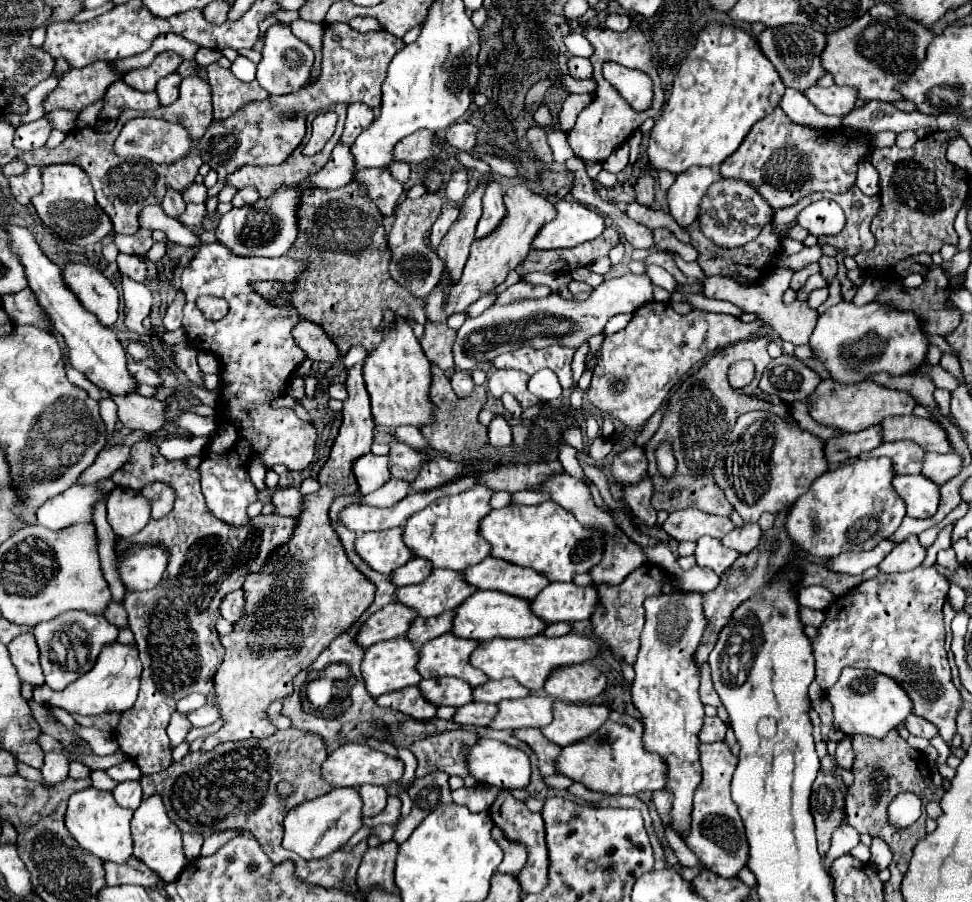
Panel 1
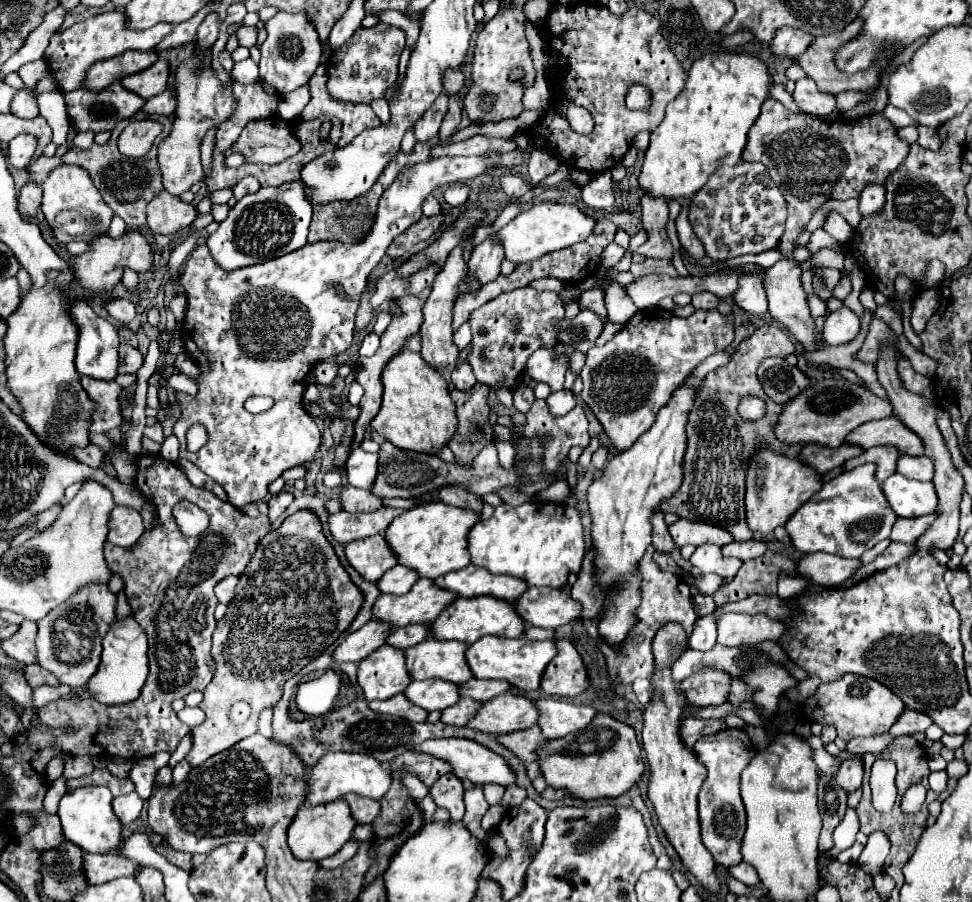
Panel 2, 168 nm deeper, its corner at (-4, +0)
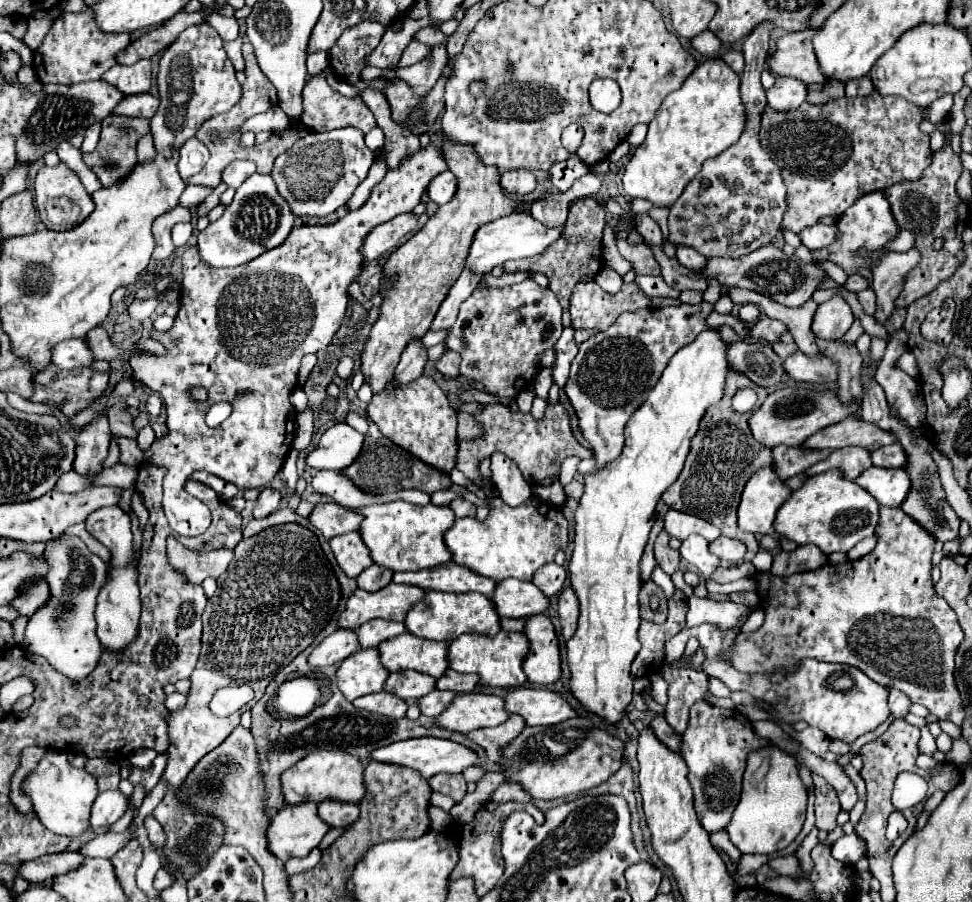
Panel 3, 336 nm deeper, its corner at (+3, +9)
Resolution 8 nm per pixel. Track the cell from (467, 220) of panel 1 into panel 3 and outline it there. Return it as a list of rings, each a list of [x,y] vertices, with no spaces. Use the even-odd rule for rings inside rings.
[[[419,339],[411,341],[411,343],[405,347],[403,355],[401,355],[399,365],[395,367],[393,381],[401,383],[401,385],[411,383],[413,379],[417,379],[417,377],[423,375],[425,363],[427,363],[427,351],[425,351],[425,347],[421,345]]]

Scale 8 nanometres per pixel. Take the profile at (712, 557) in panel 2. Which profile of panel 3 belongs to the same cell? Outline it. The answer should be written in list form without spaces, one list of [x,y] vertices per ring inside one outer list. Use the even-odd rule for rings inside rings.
[[[691,535],[691,537],[687,537],[687,539],[681,543],[681,547],[679,547],[681,557],[683,557],[687,563],[695,565],[705,579],[707,579],[707,577],[715,571],[715,567],[719,565],[719,557],[715,557],[713,553],[709,553],[707,545],[709,545],[709,543],[707,543],[701,535]]]

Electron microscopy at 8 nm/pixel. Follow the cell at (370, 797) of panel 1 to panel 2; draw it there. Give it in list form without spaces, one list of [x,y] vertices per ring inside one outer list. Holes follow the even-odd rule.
[[[344,796],[344,800],[348,802],[352,816],[358,822],[374,822],[376,816],[380,814],[380,800],[366,800],[366,796]]]

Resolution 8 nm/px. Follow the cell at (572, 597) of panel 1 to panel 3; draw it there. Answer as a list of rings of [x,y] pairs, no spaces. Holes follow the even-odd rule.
[[[505,579],[497,583],[491,601],[499,617],[513,619],[539,615],[549,607],[549,599],[531,581],[525,583],[521,579]]]

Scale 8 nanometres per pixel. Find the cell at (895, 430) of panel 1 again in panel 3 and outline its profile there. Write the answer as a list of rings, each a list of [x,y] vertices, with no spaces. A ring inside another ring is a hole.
[[[857,417],[843,419],[833,427],[825,427],[825,431],[817,431],[811,435],[801,447],[805,449],[843,449],[847,445],[855,447],[883,447],[897,443],[895,435],[889,431],[879,429],[873,423],[867,423]]]

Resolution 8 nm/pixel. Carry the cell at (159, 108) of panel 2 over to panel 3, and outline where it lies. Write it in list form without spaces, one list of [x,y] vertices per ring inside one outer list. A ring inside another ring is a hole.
[[[149,93],[129,95],[129,97],[123,97],[121,103],[113,109],[113,115],[151,119],[151,117],[155,115],[157,107],[159,107],[159,99],[155,99],[155,97],[149,95]]]

